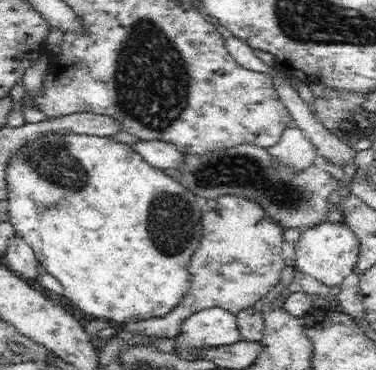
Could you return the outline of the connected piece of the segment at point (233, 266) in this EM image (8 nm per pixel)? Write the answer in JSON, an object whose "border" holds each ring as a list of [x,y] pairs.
{"border":[[[217,209],[202,213],[202,236],[190,259],[191,283],[181,303],[161,317],[128,323],[125,329],[153,337],[177,338],[181,324],[190,315],[210,307],[222,307],[235,314],[253,307],[281,281],[285,261],[281,257],[285,229],[269,217],[253,226],[227,223]]]}

